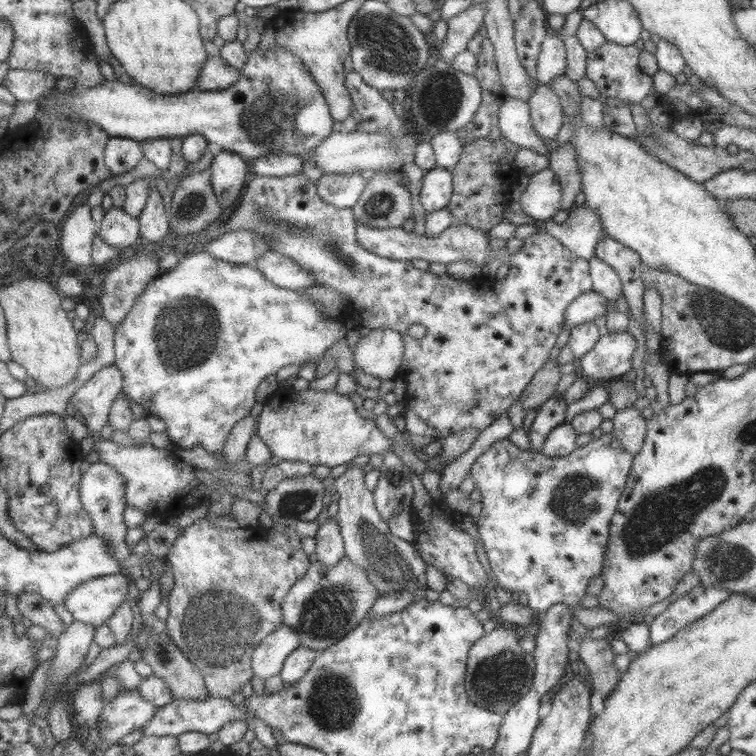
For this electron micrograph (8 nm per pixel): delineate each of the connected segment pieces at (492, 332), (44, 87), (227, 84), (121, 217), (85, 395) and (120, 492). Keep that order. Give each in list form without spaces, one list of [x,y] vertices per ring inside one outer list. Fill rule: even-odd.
[[[299,172],[292,176],[285,177],[265,177],[253,176],[251,182],[248,182],[246,192],[240,199],[240,203],[235,207],[233,214],[227,221],[226,231],[234,231],[237,229],[251,229],[260,235],[271,244],[271,251],[279,252],[291,260],[297,260],[298,263],[305,267],[308,271],[313,271],[318,276],[318,285],[326,286],[336,290],[343,295],[344,314],[355,320],[358,326],[365,326],[370,330],[387,327],[394,328],[403,333],[406,343],[406,354],[404,355],[404,363],[402,364],[403,380],[406,381],[408,390],[405,393],[404,405],[407,410],[414,410],[425,422],[429,423],[437,432],[436,437],[438,441],[446,439],[448,436],[455,434],[463,434],[464,432],[483,432],[493,420],[501,416],[511,402],[515,402],[520,398],[521,392],[526,391],[530,385],[530,380],[537,374],[539,368],[543,363],[547,362],[549,358],[549,350],[555,346],[557,334],[564,326],[564,312],[567,305],[575,300],[576,296],[584,292],[592,290],[592,280],[588,271],[588,261],[572,254],[567,248],[564,248],[555,238],[550,236],[550,233],[545,232],[545,229],[537,229],[531,236],[523,240],[523,246],[507,259],[508,273],[502,279],[489,279],[488,275],[481,275],[471,280],[459,280],[447,273],[438,276],[427,270],[420,270],[414,268],[411,261],[391,259],[388,257],[379,256],[365,249],[362,242],[358,240],[358,217],[354,215],[352,208],[339,208],[330,205],[324,201],[318,193],[317,184],[313,184],[305,174]],[[413,324],[421,324],[426,328],[426,335],[422,339],[413,338],[409,332],[409,326]]]
[[[9,68],[1,85],[7,86],[18,101],[32,102],[39,101],[43,94],[55,88],[57,79],[58,76],[48,72]]]
[[[210,56],[201,73],[198,88],[204,91],[231,88],[241,78],[241,69],[231,66],[222,56]]]
[[[112,206],[107,210],[103,222],[99,224],[100,236],[110,246],[125,250],[138,244],[141,237],[141,223],[125,209]]]
[[[116,364],[98,370],[77,394],[70,398],[76,412],[86,419],[86,426],[102,435],[105,425],[110,422],[110,412],[119,396],[124,394],[123,371]]]
[[[100,460],[91,464],[85,471],[81,486],[82,501],[94,520],[95,534],[108,540],[113,554],[120,562],[129,558],[129,554],[132,552],[126,541],[129,529],[125,524],[125,508],[128,505],[128,480],[114,466],[107,464],[107,461]]]

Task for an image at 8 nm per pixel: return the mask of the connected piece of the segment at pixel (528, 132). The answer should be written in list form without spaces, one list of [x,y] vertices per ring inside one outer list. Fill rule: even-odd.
[[[506,97],[497,111],[497,126],[500,136],[517,147],[535,151],[541,156],[548,156],[553,148],[550,142],[541,140],[535,134],[531,126],[529,105],[523,100]]]

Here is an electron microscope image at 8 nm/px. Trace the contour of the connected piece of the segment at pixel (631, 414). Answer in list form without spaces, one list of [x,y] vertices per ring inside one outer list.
[[[629,407],[617,410],[611,417],[614,424],[612,435],[617,438],[621,446],[634,456],[642,447],[646,435],[646,421],[641,416],[641,410]]]

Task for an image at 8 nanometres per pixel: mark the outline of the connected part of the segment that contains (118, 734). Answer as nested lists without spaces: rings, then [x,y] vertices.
[[[122,690],[105,705],[96,741],[108,747],[117,745],[123,736],[147,727],[159,709],[141,691]]]

